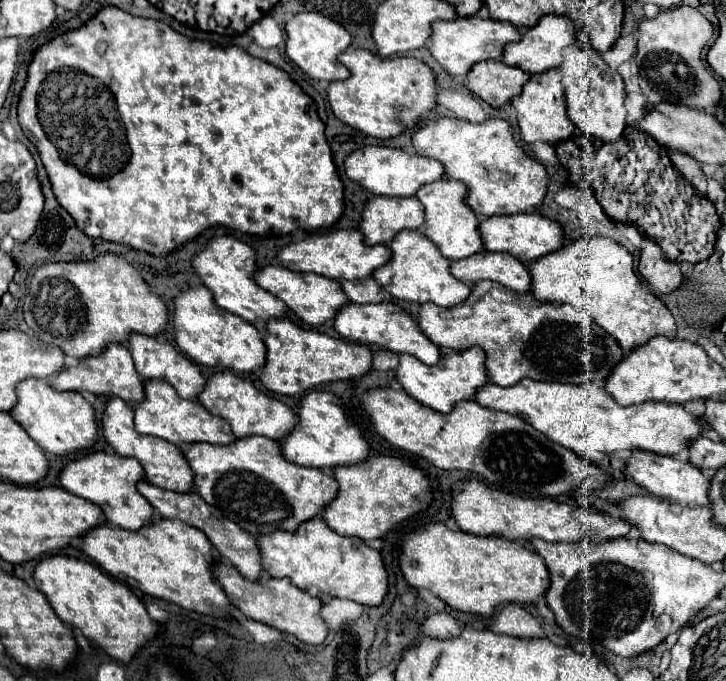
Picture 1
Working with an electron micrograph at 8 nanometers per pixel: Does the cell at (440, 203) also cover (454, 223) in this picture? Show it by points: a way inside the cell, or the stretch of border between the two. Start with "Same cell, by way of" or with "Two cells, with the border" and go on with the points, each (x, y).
Same cell, by way of (450, 214)

